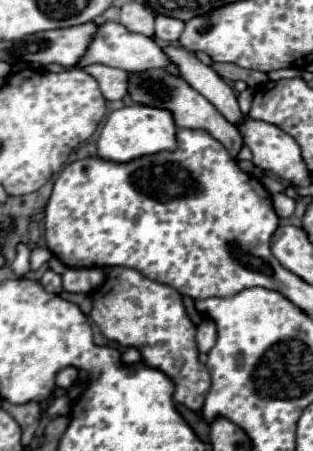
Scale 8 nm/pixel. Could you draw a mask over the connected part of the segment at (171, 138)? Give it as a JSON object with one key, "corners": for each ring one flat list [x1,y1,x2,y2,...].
{"corners":[[127,105,113,111,107,117,107,123,97,139,97,157,113,163,129,163,133,159,155,155,159,151,173,151,177,149,177,125,173,121,173,113,167,109,153,109,147,105]]}

